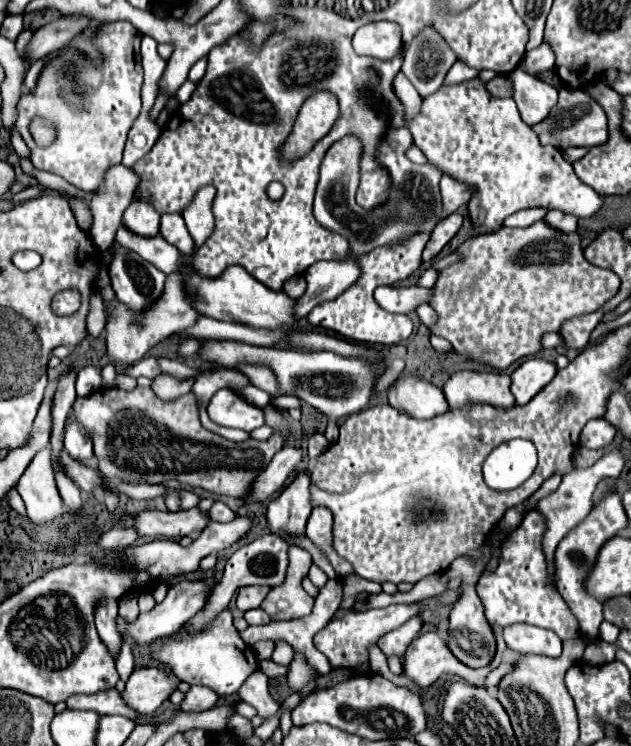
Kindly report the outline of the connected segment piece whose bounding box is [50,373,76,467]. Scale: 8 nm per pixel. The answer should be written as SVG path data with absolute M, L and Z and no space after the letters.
M68 373L60 377L56 393L54 393L54 405L52 405L52 455L54 455L54 467L56 467L56 453L62 449L62 435L64 435L64 423L68 419L68 413L76 401L76 391L74 391L74 381L76 375Z

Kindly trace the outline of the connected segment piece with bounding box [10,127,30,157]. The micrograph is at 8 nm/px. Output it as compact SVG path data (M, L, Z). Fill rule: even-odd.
M16 127L10 129L10 139L12 139L12 147L14 147L14 151L16 151L20 157L30 157L30 151L28 151L28 147L26 147L24 139L20 137L20 133L18 133Z

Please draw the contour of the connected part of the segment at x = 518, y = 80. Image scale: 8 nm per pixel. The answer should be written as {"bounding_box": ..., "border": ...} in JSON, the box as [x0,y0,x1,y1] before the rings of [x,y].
{"bounding_box":[508,69,558,125],"border":[[[514,69],[508,77],[514,83],[514,101],[518,105],[522,121],[526,125],[544,121],[558,101],[558,89],[520,69]]]}

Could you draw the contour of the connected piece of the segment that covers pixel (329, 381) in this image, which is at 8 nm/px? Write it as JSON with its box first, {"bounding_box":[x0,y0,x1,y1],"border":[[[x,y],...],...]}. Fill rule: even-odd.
{"bounding_box":[200,341,378,443],"border":[[[202,341],[200,355],[206,363],[220,367],[236,367],[240,361],[244,363],[264,363],[268,365],[280,383],[280,395],[296,395],[314,409],[328,415],[326,439],[330,443],[336,441],[336,421],[340,417],[362,411],[372,397],[372,385],[378,377],[378,369],[362,359],[338,357],[334,353],[304,353],[296,349],[272,349],[272,347],[256,347],[240,341]]]}

